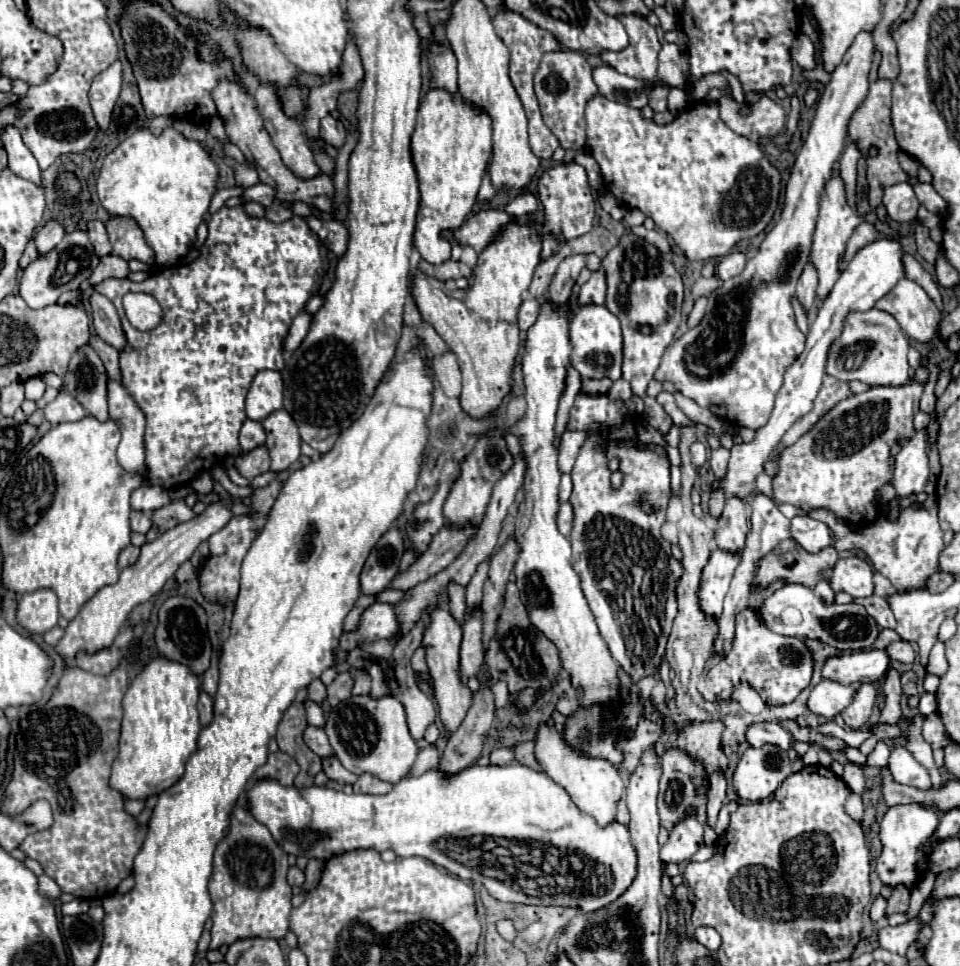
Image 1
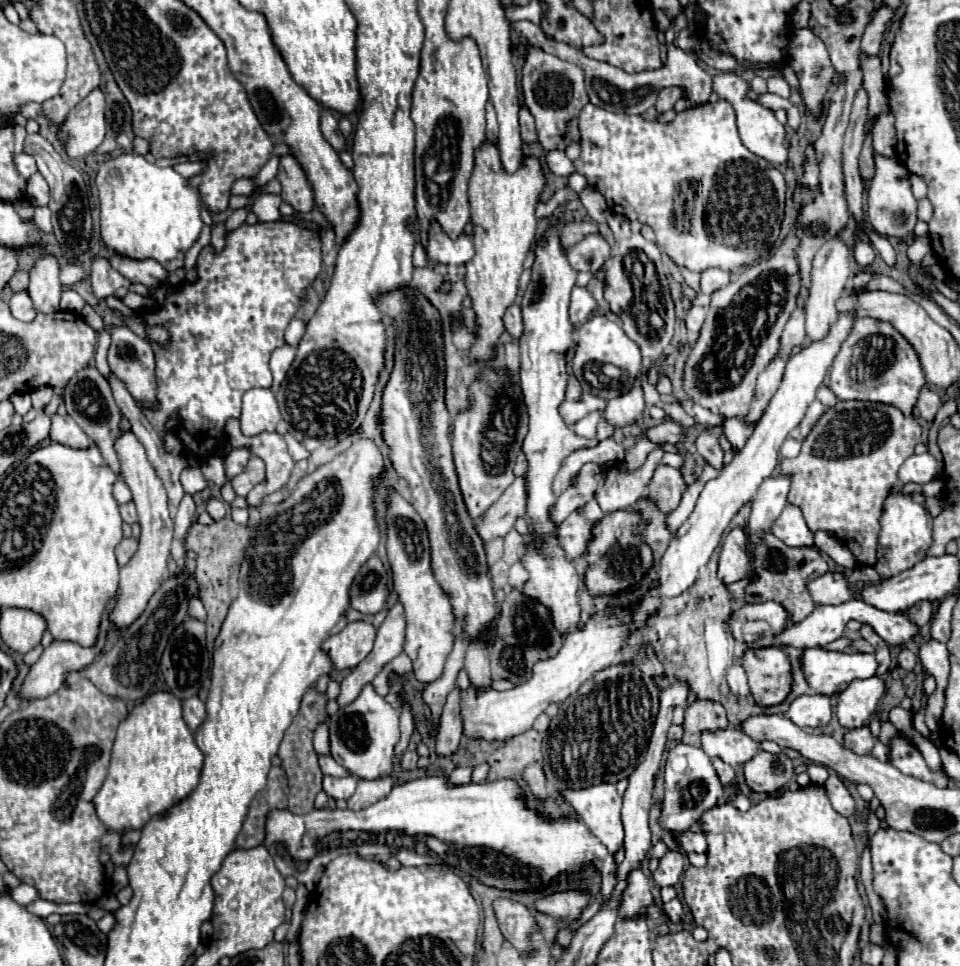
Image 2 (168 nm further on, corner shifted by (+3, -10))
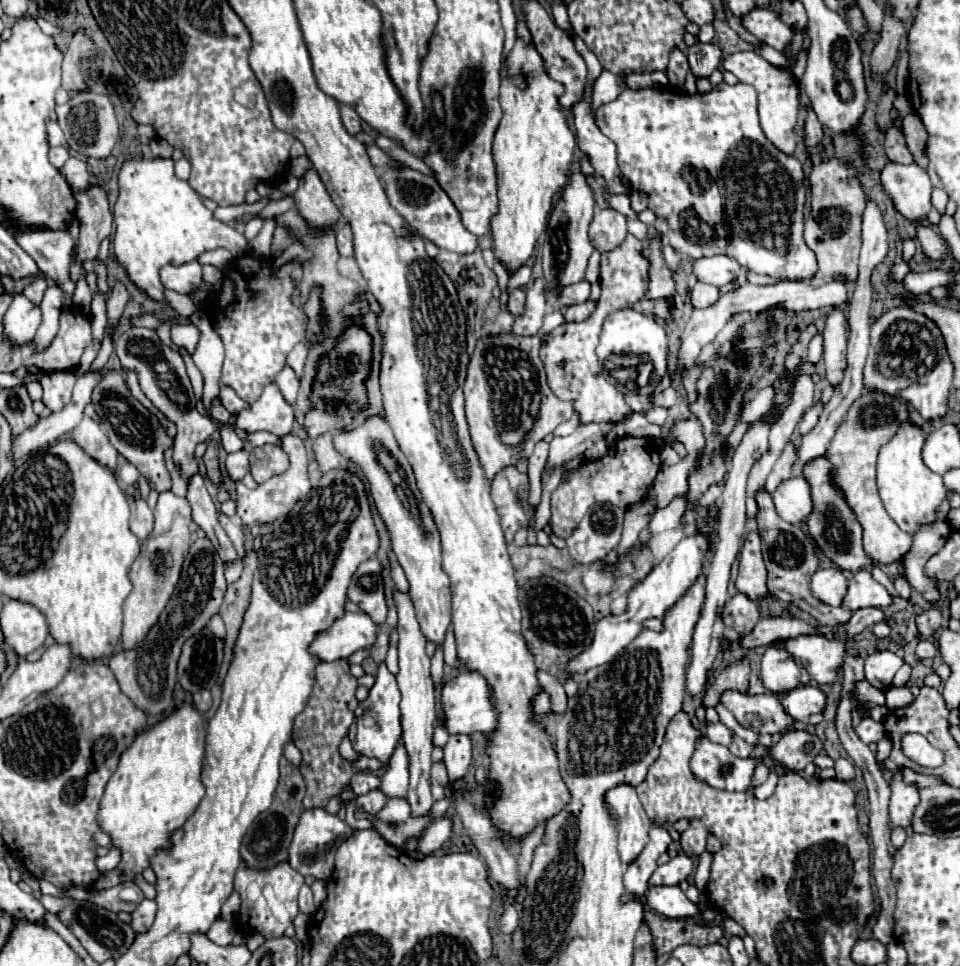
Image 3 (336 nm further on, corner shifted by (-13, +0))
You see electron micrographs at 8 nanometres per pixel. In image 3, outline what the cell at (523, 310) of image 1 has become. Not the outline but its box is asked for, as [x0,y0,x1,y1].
[508,289,526,317]

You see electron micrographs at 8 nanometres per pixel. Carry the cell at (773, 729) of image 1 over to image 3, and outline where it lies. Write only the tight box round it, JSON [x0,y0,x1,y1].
[706,721,734,747]

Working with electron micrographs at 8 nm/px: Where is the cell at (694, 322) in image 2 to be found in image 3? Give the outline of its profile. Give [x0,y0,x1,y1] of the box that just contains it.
[692,281,720,309]

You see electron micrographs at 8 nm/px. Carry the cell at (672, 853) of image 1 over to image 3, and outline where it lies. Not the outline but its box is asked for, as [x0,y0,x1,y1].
[650,853,694,885]

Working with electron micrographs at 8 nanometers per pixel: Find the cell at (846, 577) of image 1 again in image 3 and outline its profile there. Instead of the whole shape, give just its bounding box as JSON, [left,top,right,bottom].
[812,567,848,605]

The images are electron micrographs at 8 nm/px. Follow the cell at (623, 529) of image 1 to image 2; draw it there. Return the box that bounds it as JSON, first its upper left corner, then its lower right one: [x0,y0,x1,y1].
[584,511,652,595]

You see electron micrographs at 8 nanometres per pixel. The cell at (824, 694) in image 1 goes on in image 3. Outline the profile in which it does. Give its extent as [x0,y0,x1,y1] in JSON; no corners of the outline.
[780,685,828,723]

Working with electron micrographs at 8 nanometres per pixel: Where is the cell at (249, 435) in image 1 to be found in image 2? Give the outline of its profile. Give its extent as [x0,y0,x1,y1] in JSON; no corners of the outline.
[224,449,250,479]

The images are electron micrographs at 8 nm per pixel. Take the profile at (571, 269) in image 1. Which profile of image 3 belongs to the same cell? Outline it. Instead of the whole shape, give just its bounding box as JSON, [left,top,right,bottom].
[590,209,626,253]

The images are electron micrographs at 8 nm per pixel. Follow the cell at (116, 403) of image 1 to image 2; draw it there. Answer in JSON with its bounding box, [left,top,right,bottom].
[108,433,174,629]

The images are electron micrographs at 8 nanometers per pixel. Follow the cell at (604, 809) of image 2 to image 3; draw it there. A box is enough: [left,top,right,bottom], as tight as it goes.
[604,783,648,863]

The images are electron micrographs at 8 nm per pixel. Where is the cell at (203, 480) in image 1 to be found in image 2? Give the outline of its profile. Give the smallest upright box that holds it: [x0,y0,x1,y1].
[180,467,208,495]

